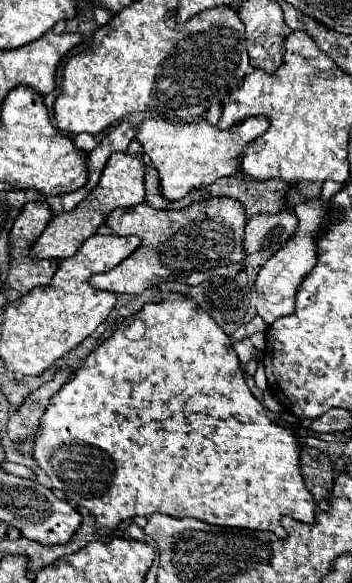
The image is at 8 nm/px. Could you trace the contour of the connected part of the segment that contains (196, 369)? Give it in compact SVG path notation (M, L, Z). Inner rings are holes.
M171 293L161 303L147 303L137 315L130 317L124 326L113 333L111 339L103 341L95 351L89 353L85 363L75 371L75 375L51 397L47 411L39 419L39 431L33 441L33 459L35 463L49 475L53 489L59 489L69 501L77 507L85 507L95 517L95 529L99 535L109 535L119 521L143 515L149 517L153 513L165 513L171 517L193 517L211 525L221 527L239 527L239 529L257 529L257 531L273 531L277 537L283 537L281 517L289 515L301 523L315 521L317 503L313 495L307 491L301 469L299 469L299 441L291 429L275 425L267 419L265 407L251 395L241 363L233 349L231 337L211 319L193 299ZM83 445L91 447L91 451L83 451Z

